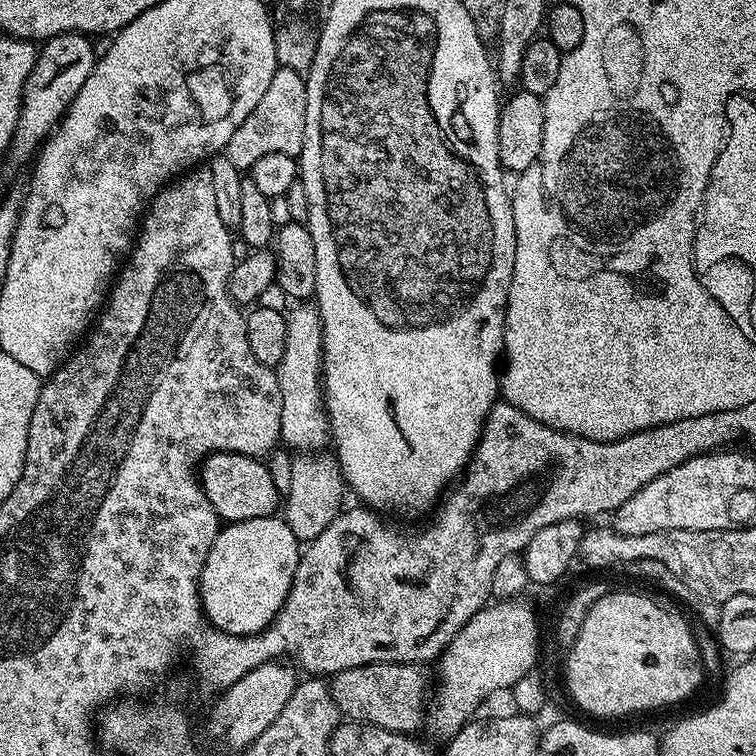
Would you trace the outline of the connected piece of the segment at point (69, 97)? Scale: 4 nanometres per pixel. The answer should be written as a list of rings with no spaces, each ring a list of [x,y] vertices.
[[[67,32],[66,34],[51,36],[49,40],[45,40],[39,45],[34,70],[30,70],[30,74],[26,78],[24,97],[20,103],[18,126],[14,130],[12,144],[8,148],[7,163],[24,164],[28,159],[31,161],[37,155],[41,145],[48,140],[60,121],[64,119],[69,105],[72,104],[78,94],[78,90],[82,90],[82,82],[86,82],[86,78],[90,78],[92,68],[98,59],[97,49],[92,49],[92,44],[88,40],[91,39],[83,32]]]

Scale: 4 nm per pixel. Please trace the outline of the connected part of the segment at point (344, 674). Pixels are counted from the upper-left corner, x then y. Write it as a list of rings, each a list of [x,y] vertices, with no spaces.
[[[367,664],[342,670],[331,677],[330,687],[336,708],[341,717],[358,724],[373,724],[382,730],[415,733],[421,727],[426,711],[426,697],[430,692],[430,680],[424,677],[425,669],[419,664]]]

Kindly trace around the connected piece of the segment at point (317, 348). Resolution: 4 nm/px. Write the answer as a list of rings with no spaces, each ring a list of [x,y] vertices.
[[[296,306],[287,313],[287,318],[286,354],[282,354],[282,362],[274,370],[282,390],[280,438],[292,450],[329,447],[330,429],[322,391],[324,327],[320,324],[320,314],[315,307]]]

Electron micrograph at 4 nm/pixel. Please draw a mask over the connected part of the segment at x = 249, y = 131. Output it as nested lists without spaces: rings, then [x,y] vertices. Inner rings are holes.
[[[277,67],[274,78],[270,78],[270,86],[266,86],[266,94],[258,101],[258,106],[230,134],[230,142],[223,151],[223,156],[230,158],[234,166],[242,170],[250,170],[258,158],[265,154],[290,154],[299,157],[306,134],[306,98],[308,85],[305,77],[292,68]]]

